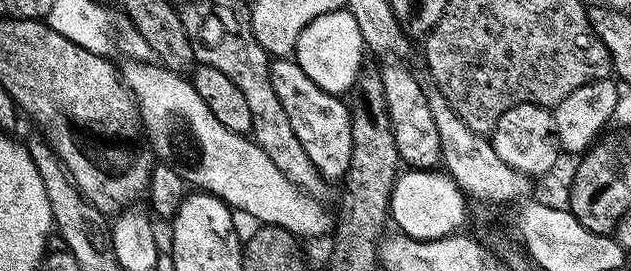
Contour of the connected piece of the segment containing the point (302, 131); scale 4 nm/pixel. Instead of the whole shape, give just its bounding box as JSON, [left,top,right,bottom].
[269,57,351,180]

